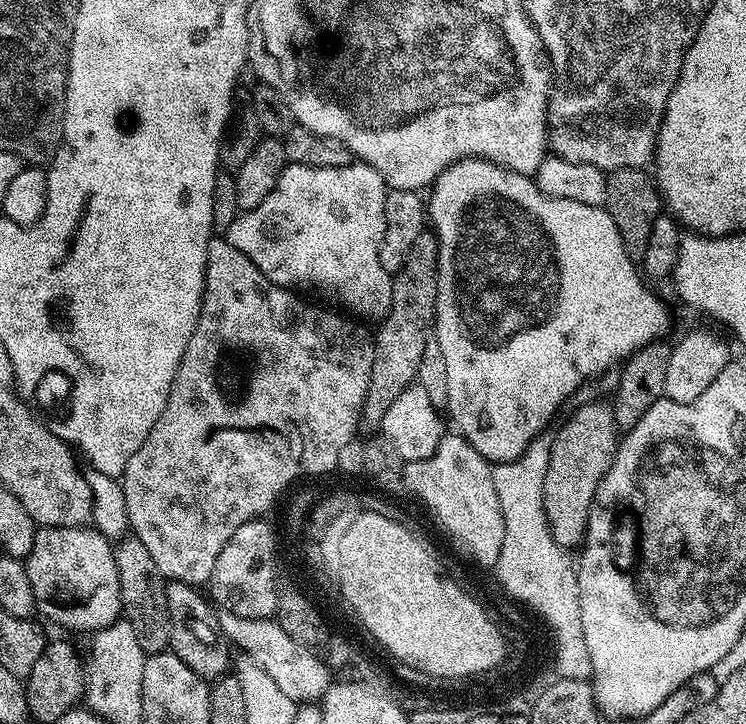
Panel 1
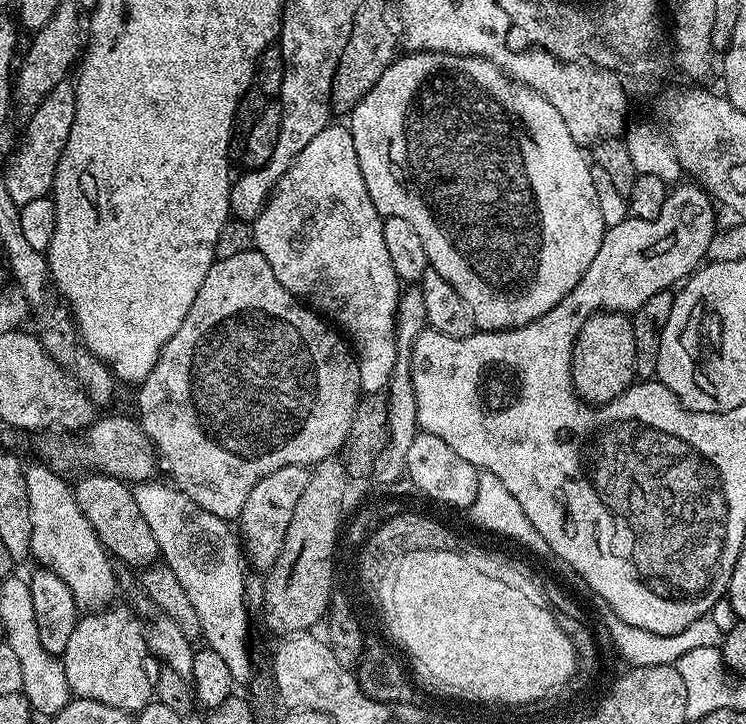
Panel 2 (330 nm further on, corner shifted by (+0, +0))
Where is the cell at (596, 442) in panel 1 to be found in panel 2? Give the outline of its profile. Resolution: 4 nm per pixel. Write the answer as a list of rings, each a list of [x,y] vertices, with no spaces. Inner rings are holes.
[[[596,312],[581,329],[574,342],[572,386],[581,401],[593,406],[608,404],[631,388],[637,379],[636,347],[632,321],[622,312]]]

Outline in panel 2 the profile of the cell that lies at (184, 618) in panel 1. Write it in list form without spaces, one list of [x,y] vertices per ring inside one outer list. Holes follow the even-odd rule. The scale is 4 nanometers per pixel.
[[[88,472],[77,480],[80,481],[75,481],[74,491],[78,506],[82,514],[86,514],[90,526],[94,526],[102,546],[109,554],[119,563],[121,560],[124,564],[134,564],[138,570],[161,559],[158,538],[154,538],[154,530],[150,530],[149,523],[142,516],[142,510],[138,510],[132,488],[125,481],[104,476],[101,472]]]

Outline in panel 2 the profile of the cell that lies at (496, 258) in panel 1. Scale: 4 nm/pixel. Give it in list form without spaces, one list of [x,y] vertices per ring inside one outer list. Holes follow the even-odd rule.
[[[412,50],[407,54],[409,56],[401,55],[388,65],[387,70],[382,74],[382,78],[378,78],[378,82],[374,82],[374,86],[370,86],[370,90],[364,95],[362,102],[358,102],[358,106],[354,106],[354,110],[350,113],[354,151],[358,153],[358,166],[362,166],[362,178],[366,178],[366,190],[370,190],[370,202],[374,202],[374,206],[380,211],[381,217],[406,218],[406,222],[410,222],[410,226],[414,226],[414,230],[418,234],[418,242],[422,242],[422,246],[426,249],[426,258],[431,271],[442,274],[442,278],[446,278],[446,282],[450,282],[450,286],[454,286],[454,290],[458,290],[458,294],[462,294],[466,306],[470,306],[470,314],[474,318],[479,331],[505,332],[511,328],[526,326],[530,322],[542,318],[542,314],[556,311],[556,304],[562,302],[562,298],[566,298],[566,294],[570,294],[570,290],[574,290],[574,286],[578,286],[578,282],[584,276],[584,271],[588,269],[590,262],[594,262],[594,254],[598,254],[598,246],[603,242],[606,231],[602,222],[602,210],[598,210],[598,197],[594,195],[593,165],[590,163],[585,149],[570,134],[562,114],[558,114],[558,110],[554,110],[554,106],[550,106],[550,102],[546,98],[542,98],[542,94],[538,94],[533,88],[528,88],[525,84],[518,83],[517,80],[510,79],[501,68],[494,66],[494,62],[483,60],[480,56],[455,56],[449,52]]]

